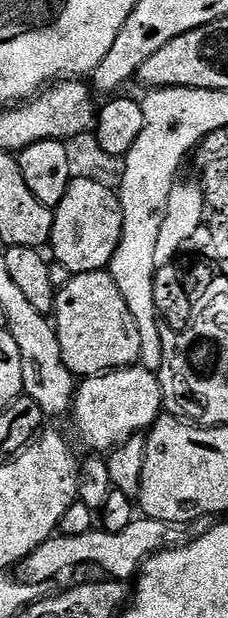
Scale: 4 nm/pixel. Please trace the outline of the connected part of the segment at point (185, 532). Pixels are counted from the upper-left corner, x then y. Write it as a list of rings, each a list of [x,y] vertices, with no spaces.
[[[139,516],[129,524],[129,528],[121,532],[93,528],[81,536],[65,536],[56,533],[19,563],[17,578],[27,586],[43,588],[50,578],[63,573],[66,575],[74,570],[77,564],[101,564],[104,575],[115,580],[131,580],[143,569],[143,564],[148,558],[152,558],[154,554],[160,554],[163,550],[174,550],[176,546],[192,542],[194,538],[199,538],[206,530],[210,530],[212,525],[211,518],[198,518],[185,524],[173,524],[165,520]]]

